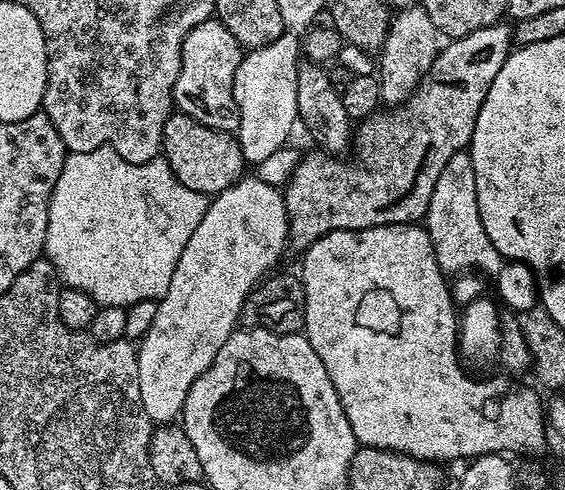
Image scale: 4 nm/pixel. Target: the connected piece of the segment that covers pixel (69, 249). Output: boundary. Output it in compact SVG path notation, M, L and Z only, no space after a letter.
M107 146L97 148L93 152L68 153L49 200L43 254L47 261L53 264L60 283L72 290L85 292L95 301L96 307L120 306L120 308L126 308L138 302L153 302L162 298L169 288L169 280L173 280L173 268L177 268L177 260L181 260L181 252L185 252L185 244L189 244L189 236L193 236L197 224L201 224L208 205L208 195L185 188L185 184L181 184L181 180L177 180L177 176L173 176L173 168L169 168L166 158L162 156L149 160L145 164L133 164L124 160L116 150L110 150Z

